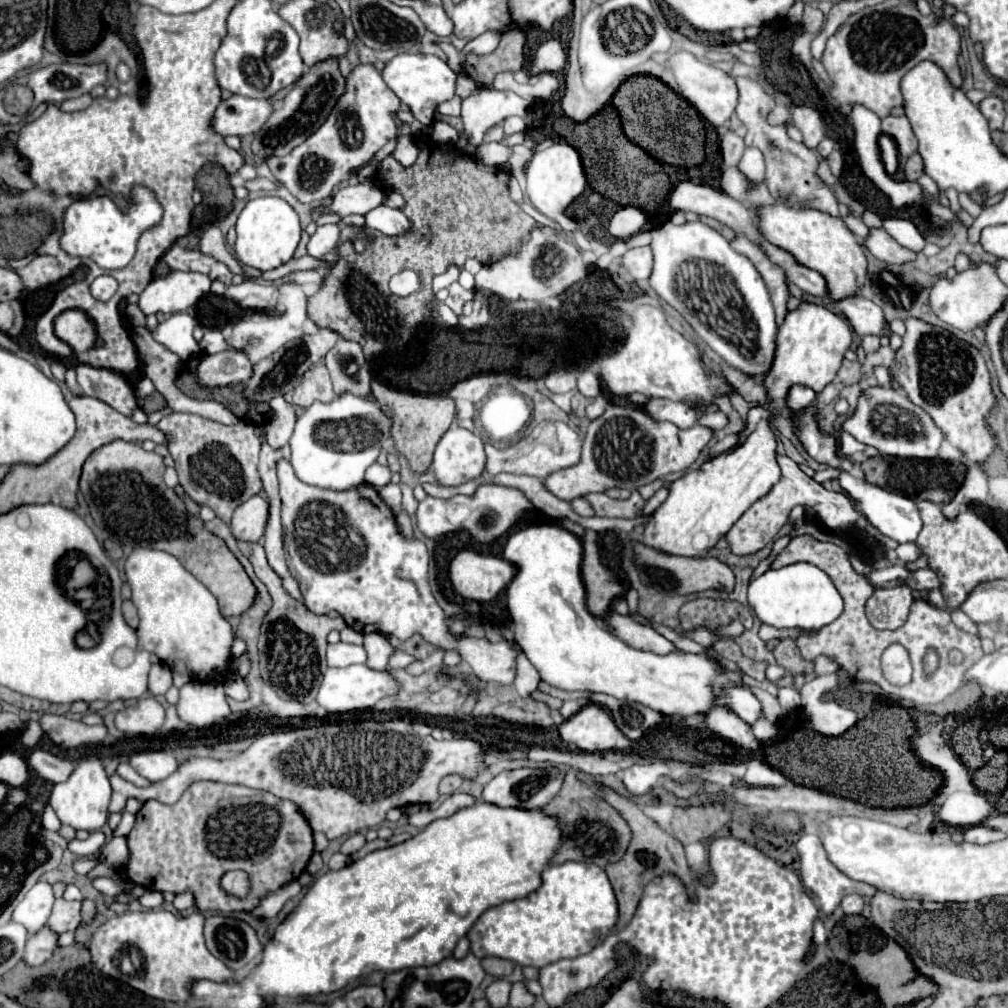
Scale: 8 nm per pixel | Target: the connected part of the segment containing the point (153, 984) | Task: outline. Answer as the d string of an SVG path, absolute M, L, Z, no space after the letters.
M165 909L151 911L127 911L117 915L91 933L89 953L91 963L101 973L145 993L147 997L163 1001L187 1001L185 985L193 977L205 977L211 981L227 981L235 977L223 961L213 957L203 939L203 915L199 911L175 917Z

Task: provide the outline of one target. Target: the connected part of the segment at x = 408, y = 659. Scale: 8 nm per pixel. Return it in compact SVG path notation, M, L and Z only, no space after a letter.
M395 649L393 655L389 657L389 667L395 667L395 669L405 669L409 663L413 663L413 657Z

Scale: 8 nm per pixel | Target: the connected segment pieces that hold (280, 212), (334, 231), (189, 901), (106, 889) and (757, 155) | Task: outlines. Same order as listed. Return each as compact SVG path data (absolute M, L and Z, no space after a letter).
M279 197L249 199L243 211L239 213L235 231L237 231L237 243L235 243L237 259L243 265L255 267L259 271L269 271L287 263L293 257L301 239L301 225L297 211L285 199Z
M335 223L317 227L315 235L307 243L307 255L311 255L311 257L323 257L325 253L333 251L337 247L337 243L339 243L339 235L341 235L341 229Z
M185 891L181 895L175 895L175 901L173 905L177 907L177 911L183 911L183 909L189 909L195 905L195 895L191 891Z
M95 877L95 879L91 879L91 883L93 883L93 887L95 887L97 891L101 891L101 893L105 893L105 895L111 895L111 897L123 893L123 889L117 887L109 877Z
M747 147L743 153L743 159L739 163L739 169L747 175L749 181L759 183L765 177L765 161L763 161L763 153L755 147Z

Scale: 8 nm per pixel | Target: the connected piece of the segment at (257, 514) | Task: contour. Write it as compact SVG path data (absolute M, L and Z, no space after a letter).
M259 495L251 497L249 501L241 503L231 519L231 531L237 541L255 543L263 537L265 521L267 521L267 501Z

